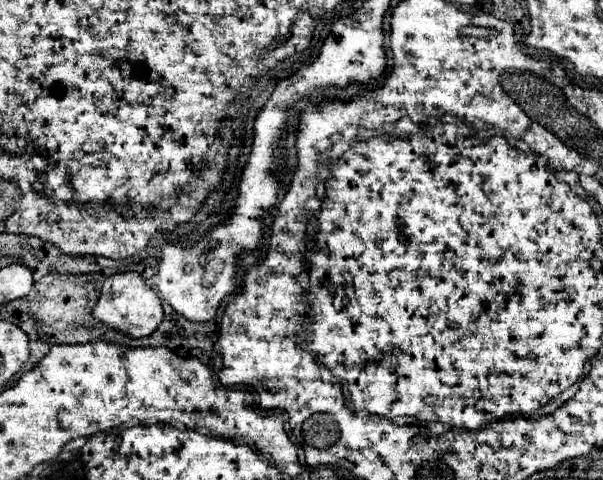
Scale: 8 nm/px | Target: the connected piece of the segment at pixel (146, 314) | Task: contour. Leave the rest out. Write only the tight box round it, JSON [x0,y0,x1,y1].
[92,271,164,339]

